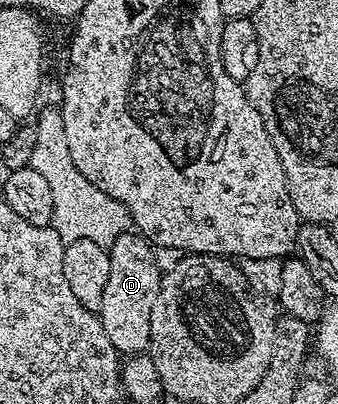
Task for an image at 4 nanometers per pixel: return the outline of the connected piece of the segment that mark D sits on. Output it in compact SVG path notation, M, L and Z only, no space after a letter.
M141 234L121 235L108 250L108 285L104 285L104 301L97 314L114 348L123 356L138 357L150 346L152 305L156 305L156 293L160 293L164 271L158 268L155 248Z

